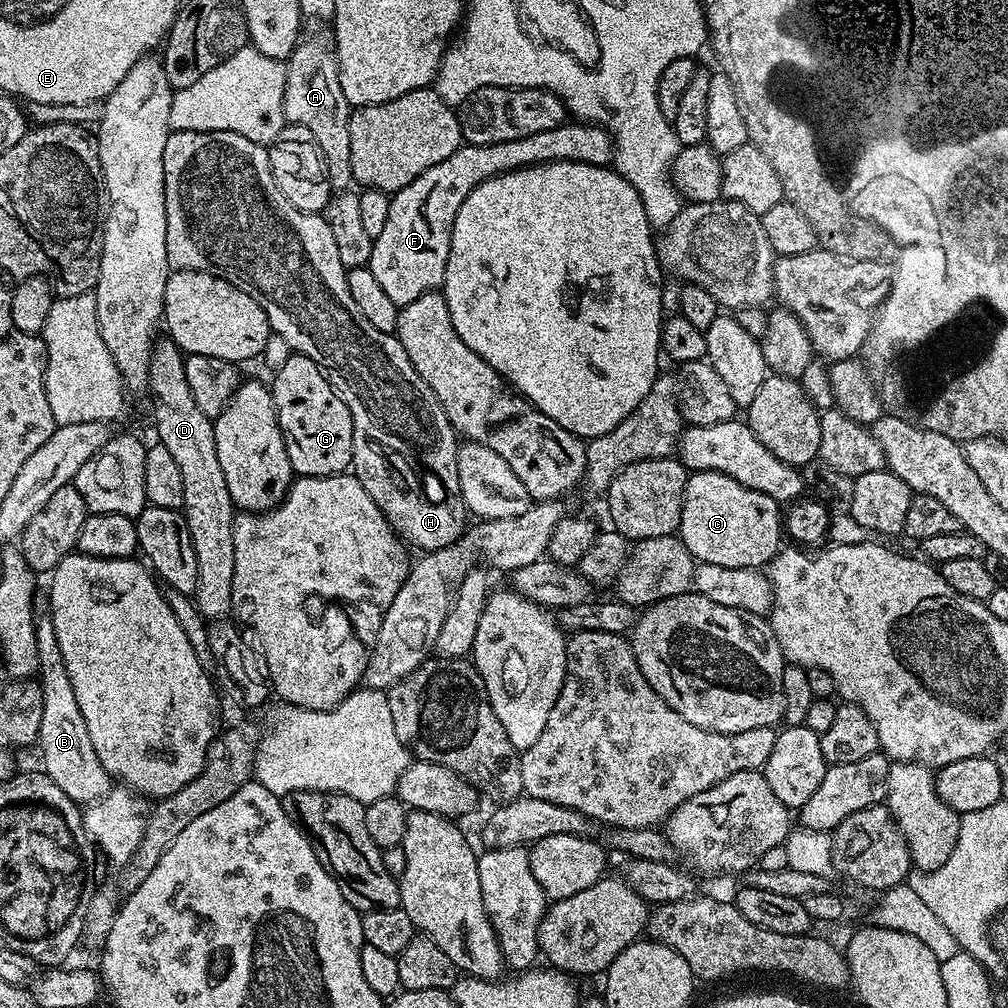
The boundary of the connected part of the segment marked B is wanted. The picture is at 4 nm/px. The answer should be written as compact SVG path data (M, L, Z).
M37 615L34 626L34 642L38 644L38 683L42 690L42 726L40 727L40 760L45 776L51 778L54 786L66 794L66 798L75 804L87 806L101 800L114 786L113 777L98 762L98 754L94 754L94 742L90 742L90 730L86 730L86 718L82 718L82 710L78 710L78 698L74 698L74 686L70 682L70 674L66 674L66 662L62 659L62 650L58 650L58 634L54 634L54 622L51 615Z

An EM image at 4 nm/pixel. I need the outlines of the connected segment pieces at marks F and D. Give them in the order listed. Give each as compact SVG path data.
M565 122L562 126L554 126L554 130L541 130L538 134L529 134L527 138L518 138L510 142L494 142L493 144L465 143L450 158L442 158L430 170L418 174L410 186L398 190L390 199L390 214L386 217L386 227L372 241L372 253L367 267L374 278L382 286L383 292L390 297L390 302L403 306L414 302L414 298L422 298L422 294L437 291L444 283L446 262L450 254L450 238L454 218L466 202L466 194L474 190L482 182L503 172L512 172L515 168L529 168L535 164L550 162L582 162L593 164L599 168L611 165L614 160L614 145L612 135L598 124L587 122Z
M170 338L157 339L150 354L147 395L152 396L152 420L156 423L155 439L170 454L182 474L186 498L182 515L194 542L198 558L198 582L194 599L196 608L209 621L216 622L232 612L234 594L234 518L238 515L218 463L214 442L213 417L202 414L194 403L194 394L186 383L185 353Z

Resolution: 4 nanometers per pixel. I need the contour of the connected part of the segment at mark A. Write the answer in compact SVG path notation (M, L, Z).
M316 26L313 32L305 31L301 35L296 48L286 61L286 94L284 95L284 118L289 124L306 126L310 134L314 134L314 142L322 150L326 162L328 181L334 192L347 191L353 185L353 167L350 166L350 118L353 109L346 94L342 94L342 82L338 74L338 58L336 57L336 34L331 27Z

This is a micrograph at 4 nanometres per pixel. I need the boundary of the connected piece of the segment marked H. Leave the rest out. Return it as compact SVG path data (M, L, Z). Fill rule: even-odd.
M169 131L162 166L164 167L164 189L166 190L166 258L169 269L178 272L205 272L230 282L230 286L238 286L238 290L250 294L250 298L254 298L254 302L258 302L258 306L262 306L268 319L268 327L275 335L286 338L289 346L299 355L310 358L318 367L324 369L328 381L332 383L332 388L340 395L342 402L346 402L346 406L350 410L352 419L351 471L358 478L358 482L362 482L362 486L366 486L366 494L370 494L370 498L374 498L374 502L380 507L389 524L411 547L413 544L414 547L420 548L421 553L433 552L442 550L460 539L462 529L465 527L466 509L458 486L458 454L456 453L458 433L452 429L450 418L446 418L446 410L441 406L436 392L430 390L430 386L414 370L406 350L402 350L400 339L393 333L378 330L378 326L370 326L370 322L366 322L362 310L358 310L358 306L354 306L354 298L350 298L348 274L342 266L342 258L338 258L338 245L334 243L334 233L330 231L327 219L315 212L299 212L294 206L290 206L290 202L286 202L282 190L278 190L278 186L274 182L267 147L250 142L250 138L242 138L242 134L237 132Z

